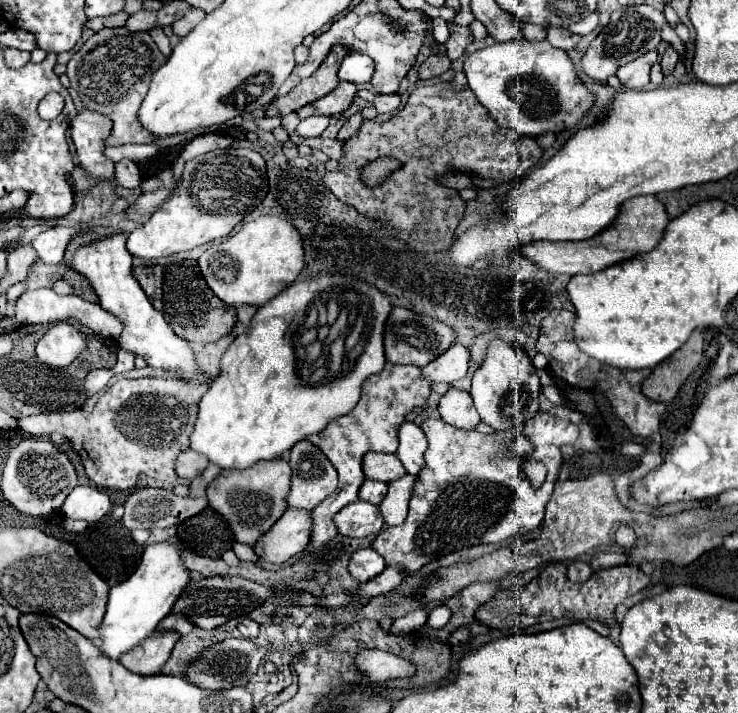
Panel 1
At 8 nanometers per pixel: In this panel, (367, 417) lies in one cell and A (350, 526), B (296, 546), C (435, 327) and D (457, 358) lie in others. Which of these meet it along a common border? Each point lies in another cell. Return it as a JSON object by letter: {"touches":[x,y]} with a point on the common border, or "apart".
{"A":{"touches":[339,511]},"B":{"touches":[309,530]},"C":{"touches":[404,364]},"D":{"touches":[424,377]}}

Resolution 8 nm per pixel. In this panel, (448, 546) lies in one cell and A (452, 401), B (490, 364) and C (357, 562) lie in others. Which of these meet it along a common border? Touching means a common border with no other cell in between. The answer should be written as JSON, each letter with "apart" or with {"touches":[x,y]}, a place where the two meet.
{"A":{"touches":[453,425]},"B":{"touches":[529,420]},"C":{"touches":[383,568]}}

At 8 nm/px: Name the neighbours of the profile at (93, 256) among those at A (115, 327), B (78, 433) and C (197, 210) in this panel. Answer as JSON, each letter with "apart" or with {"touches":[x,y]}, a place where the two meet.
{"A":{"touches":[113,315]},"B":{"touches":[192,381]},"C":{"touches":[126,247]}}

